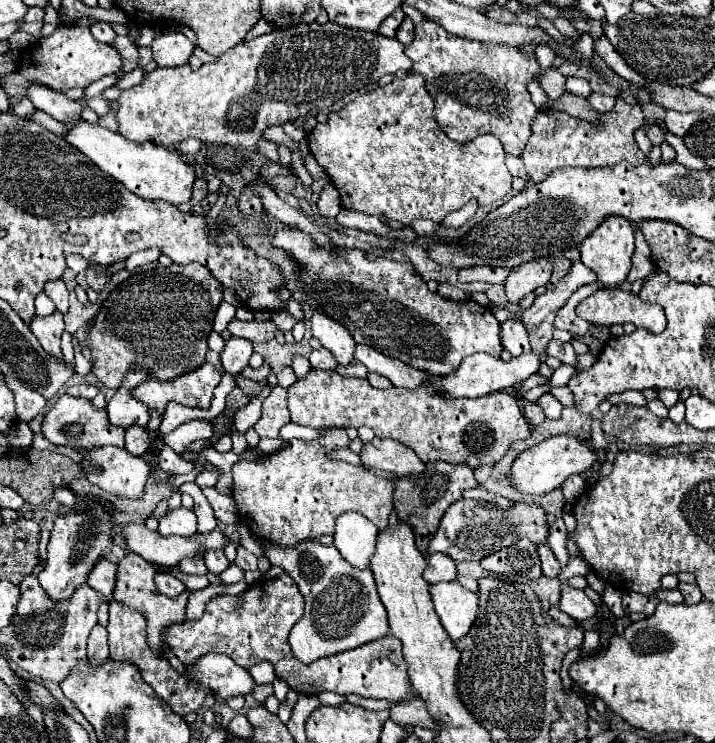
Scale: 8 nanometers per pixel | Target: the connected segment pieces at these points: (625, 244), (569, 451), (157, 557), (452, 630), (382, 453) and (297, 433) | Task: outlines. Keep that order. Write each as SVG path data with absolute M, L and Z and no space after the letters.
M608 215L608 219L600 223L600 227L596 227L592 235L588 235L588 239L580 243L582 263L590 267L598 275L598 281L602 281L608 287L616 287L628 277L632 251L634 251L634 229L628 219L616 215Z
M558 435L544 439L542 443L522 451L518 459L512 463L512 481L522 493L532 495L546 495L554 489L558 489L568 477L580 475L586 469L590 469L596 461L594 449L588 445L588 441L574 437L574 435Z
M122 525L122 535L126 537L128 549L132 553L138 553L140 557L148 559L150 563L164 565L164 567L176 567L182 559L190 557L194 559L200 551L200 547L208 549L224 549L226 545L240 545L238 541L232 541L226 537L218 527L212 533L200 535L194 533L190 537L164 537L158 531L150 531L146 525Z
M458 583L430 585L430 593L434 609L448 635L454 641L462 639L462 635L468 635L478 617L478 595L470 593Z
M378 437L372 443L364 443L360 459L364 465L392 471L400 477L420 475L426 467L426 463L422 463L420 457L410 447L394 439L378 439Z
M288 423L280 429L280 439L282 441L290 441L290 439L318 439L318 431L316 429L308 429L308 427L300 427L294 423Z

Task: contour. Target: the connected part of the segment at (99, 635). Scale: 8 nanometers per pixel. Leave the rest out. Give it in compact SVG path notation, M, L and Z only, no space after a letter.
M96 625L88 637L88 659L94 661L96 665L102 663L104 659L108 659L108 635L106 635L106 627L104 625Z

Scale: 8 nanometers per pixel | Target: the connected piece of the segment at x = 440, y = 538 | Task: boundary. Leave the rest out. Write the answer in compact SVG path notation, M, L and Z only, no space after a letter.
M460 499L452 507L448 507L446 515L440 521L438 533L430 541L428 551L440 551L450 555L454 561L480 561L492 551L500 551L510 547L512 543L528 537L536 547L548 541L548 519L546 511L534 503L512 503L510 509L500 509L490 501L476 499Z

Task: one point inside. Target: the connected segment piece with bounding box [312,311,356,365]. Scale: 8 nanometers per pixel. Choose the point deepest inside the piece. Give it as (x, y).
(335, 338)

